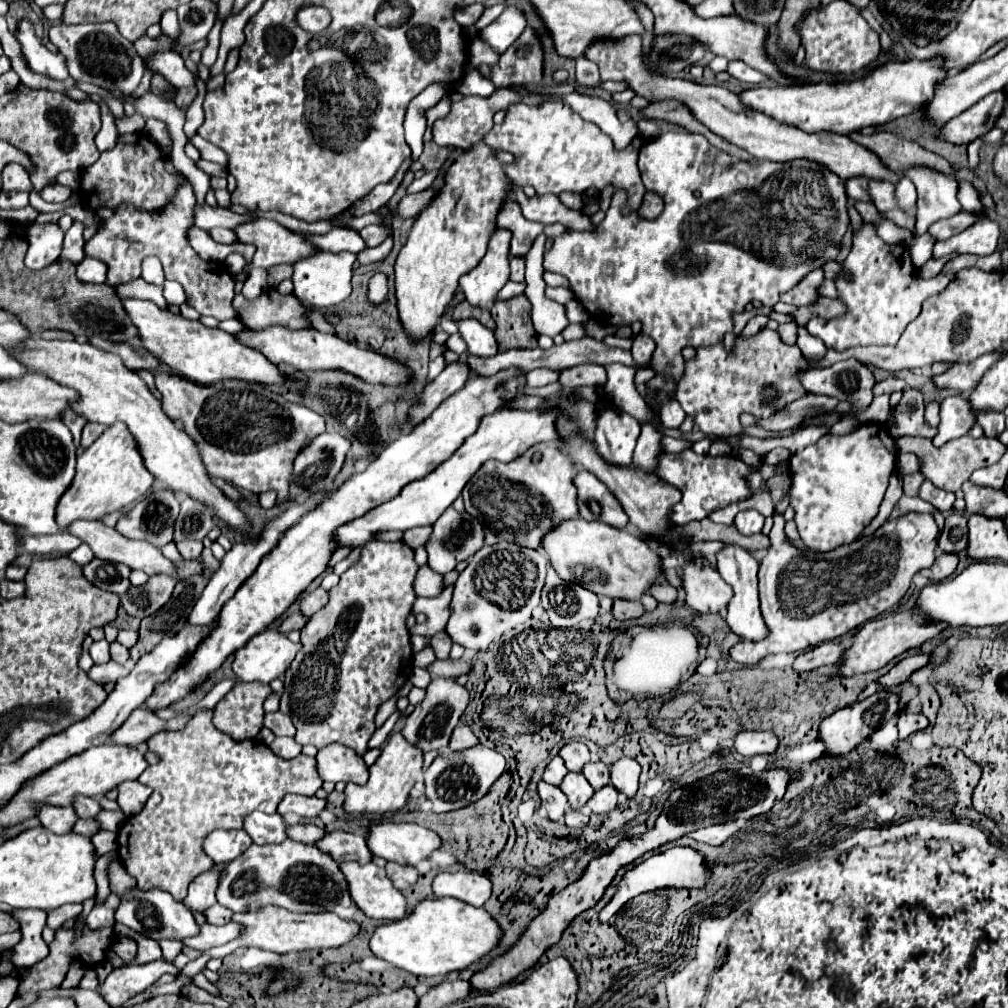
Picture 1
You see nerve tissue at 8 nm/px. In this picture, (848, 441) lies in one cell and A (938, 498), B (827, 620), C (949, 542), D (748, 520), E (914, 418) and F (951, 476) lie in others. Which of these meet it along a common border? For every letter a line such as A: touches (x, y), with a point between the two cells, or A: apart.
A: apart
B: touches (829, 550)
C: apart
D: apart
E: touches (891, 433)
F: touches (896, 446)

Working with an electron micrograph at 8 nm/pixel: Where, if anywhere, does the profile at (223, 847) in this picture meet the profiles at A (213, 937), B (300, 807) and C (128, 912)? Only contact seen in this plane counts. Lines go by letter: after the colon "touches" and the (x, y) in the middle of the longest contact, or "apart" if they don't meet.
A: apart
B: apart
C: apart

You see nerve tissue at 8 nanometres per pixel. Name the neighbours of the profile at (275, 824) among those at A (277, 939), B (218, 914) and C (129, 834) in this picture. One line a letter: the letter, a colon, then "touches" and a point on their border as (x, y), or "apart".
A: apart
B: apart
C: touches (252, 811)

